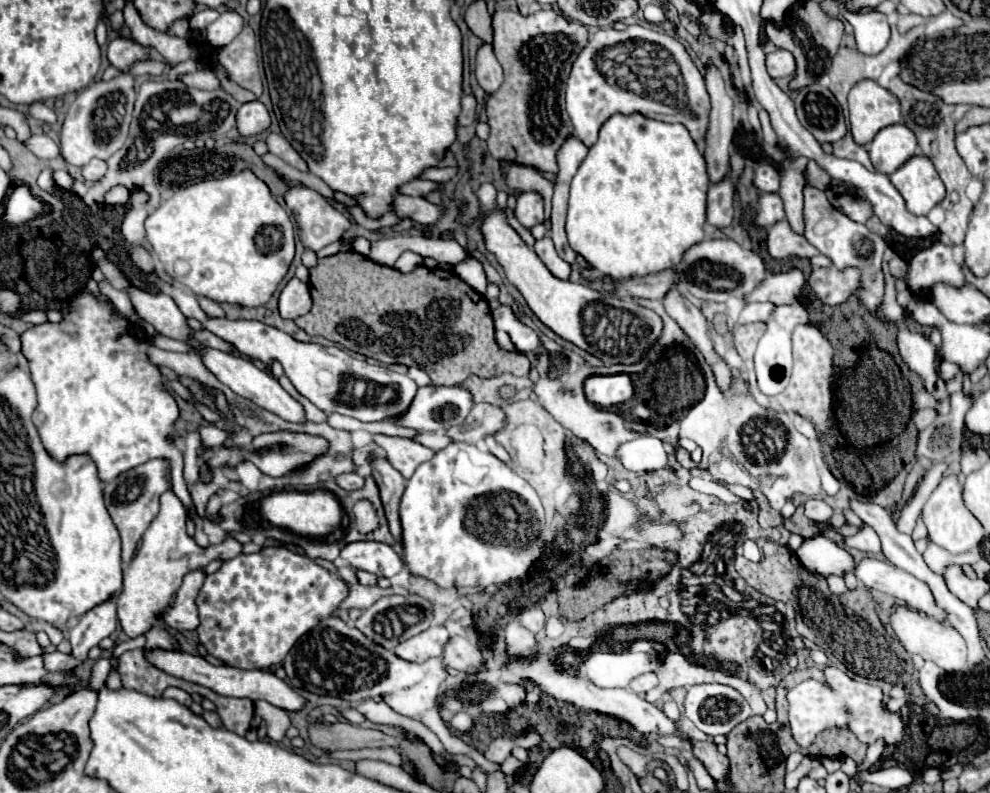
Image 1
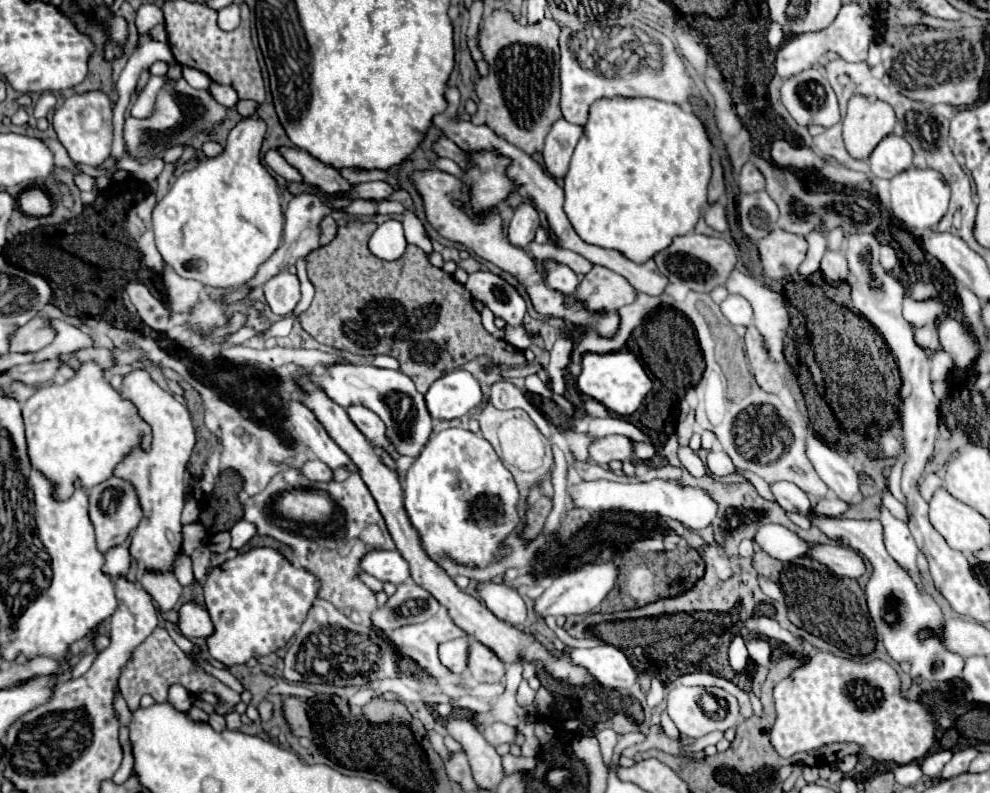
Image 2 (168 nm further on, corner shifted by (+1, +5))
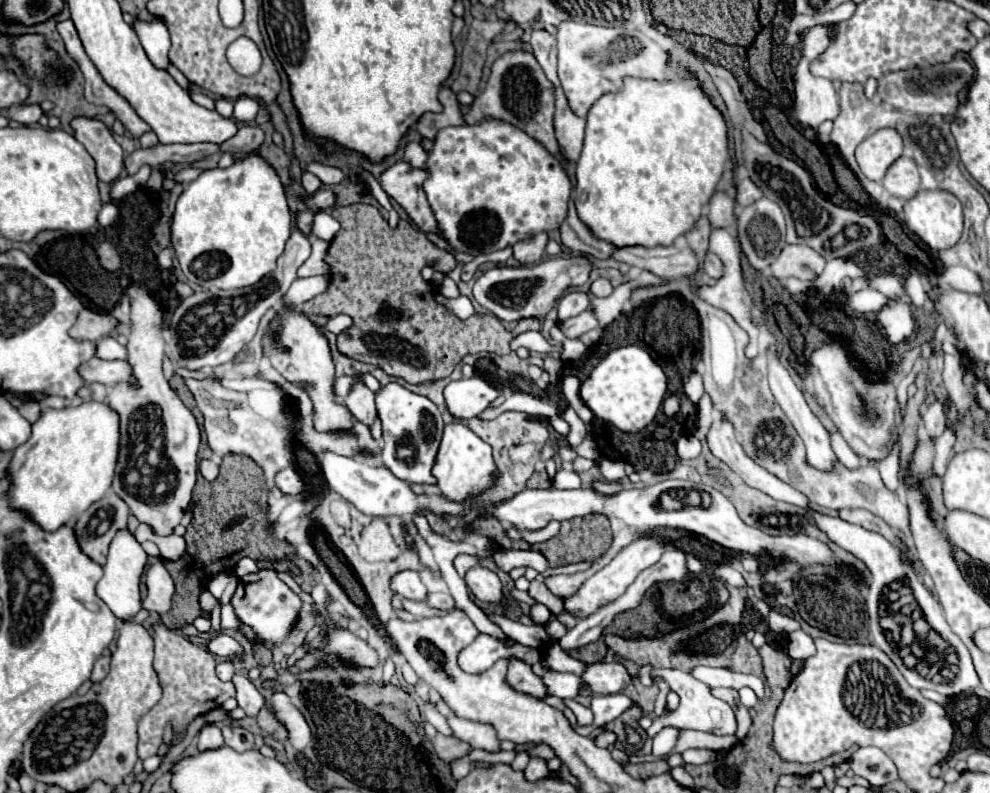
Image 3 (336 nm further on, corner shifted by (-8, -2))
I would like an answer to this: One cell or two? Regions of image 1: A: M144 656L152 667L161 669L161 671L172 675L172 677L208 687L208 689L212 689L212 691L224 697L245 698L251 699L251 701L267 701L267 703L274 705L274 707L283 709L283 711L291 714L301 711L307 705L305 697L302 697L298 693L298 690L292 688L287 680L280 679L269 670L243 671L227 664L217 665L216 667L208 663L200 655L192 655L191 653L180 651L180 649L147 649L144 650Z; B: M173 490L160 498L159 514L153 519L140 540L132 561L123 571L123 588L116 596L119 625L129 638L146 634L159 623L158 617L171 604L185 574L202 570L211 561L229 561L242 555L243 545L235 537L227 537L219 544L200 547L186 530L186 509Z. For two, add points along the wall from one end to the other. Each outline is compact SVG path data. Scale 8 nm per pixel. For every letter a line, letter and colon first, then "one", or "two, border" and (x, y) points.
A: one
B: one

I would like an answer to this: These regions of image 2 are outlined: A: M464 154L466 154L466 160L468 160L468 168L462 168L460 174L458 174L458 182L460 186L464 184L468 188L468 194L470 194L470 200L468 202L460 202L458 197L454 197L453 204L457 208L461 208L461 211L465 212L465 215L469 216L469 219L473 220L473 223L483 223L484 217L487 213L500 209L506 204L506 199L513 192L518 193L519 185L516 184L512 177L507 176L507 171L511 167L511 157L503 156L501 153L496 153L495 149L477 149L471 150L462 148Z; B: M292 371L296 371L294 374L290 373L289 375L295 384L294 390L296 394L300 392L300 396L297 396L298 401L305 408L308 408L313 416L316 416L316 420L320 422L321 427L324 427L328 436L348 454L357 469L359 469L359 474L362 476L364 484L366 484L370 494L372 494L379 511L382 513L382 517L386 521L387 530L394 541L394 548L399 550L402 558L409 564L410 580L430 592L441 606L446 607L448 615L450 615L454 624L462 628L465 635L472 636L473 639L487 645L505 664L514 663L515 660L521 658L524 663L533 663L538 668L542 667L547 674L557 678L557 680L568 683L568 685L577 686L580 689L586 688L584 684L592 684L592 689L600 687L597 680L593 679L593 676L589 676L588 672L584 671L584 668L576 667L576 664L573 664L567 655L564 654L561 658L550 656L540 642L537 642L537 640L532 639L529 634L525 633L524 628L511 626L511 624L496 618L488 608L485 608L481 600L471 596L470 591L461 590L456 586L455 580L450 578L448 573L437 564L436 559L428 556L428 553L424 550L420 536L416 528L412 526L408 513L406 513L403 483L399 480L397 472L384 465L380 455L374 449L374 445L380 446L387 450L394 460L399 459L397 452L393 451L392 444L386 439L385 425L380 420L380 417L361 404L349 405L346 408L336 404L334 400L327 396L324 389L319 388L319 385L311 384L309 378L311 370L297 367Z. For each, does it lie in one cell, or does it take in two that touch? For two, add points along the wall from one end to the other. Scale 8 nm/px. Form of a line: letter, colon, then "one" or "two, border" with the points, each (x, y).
A: one
B: two, border (346, 408), (345, 412), (349, 419), (373, 445)

